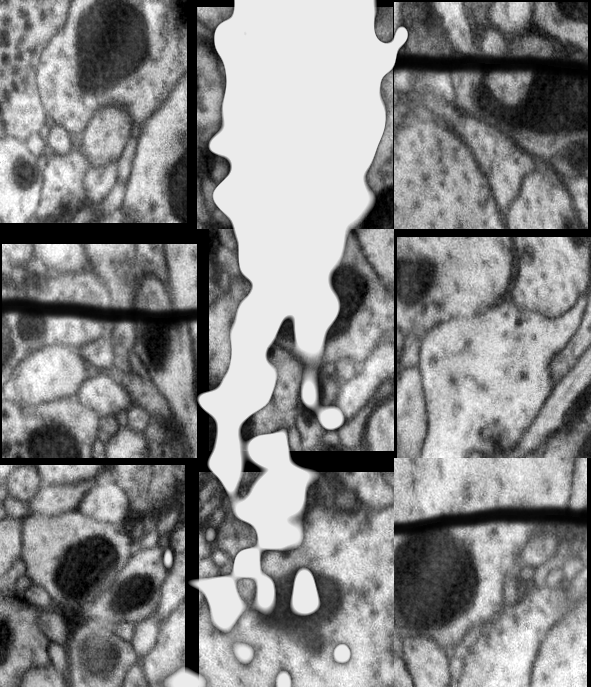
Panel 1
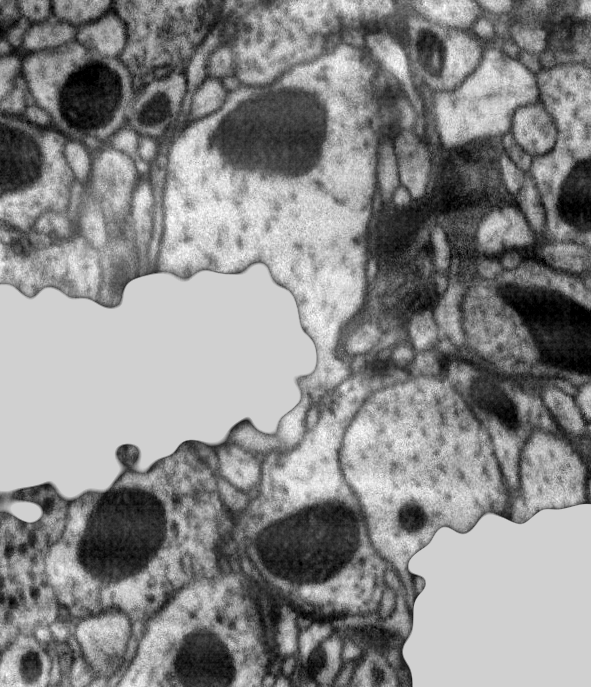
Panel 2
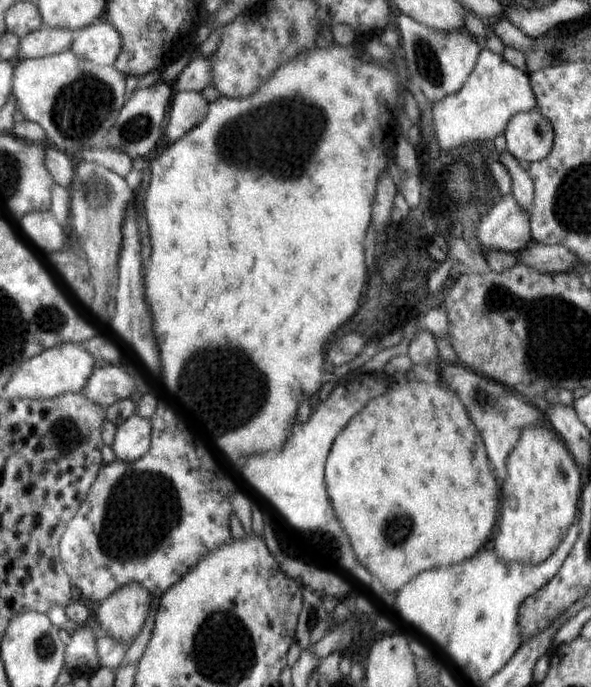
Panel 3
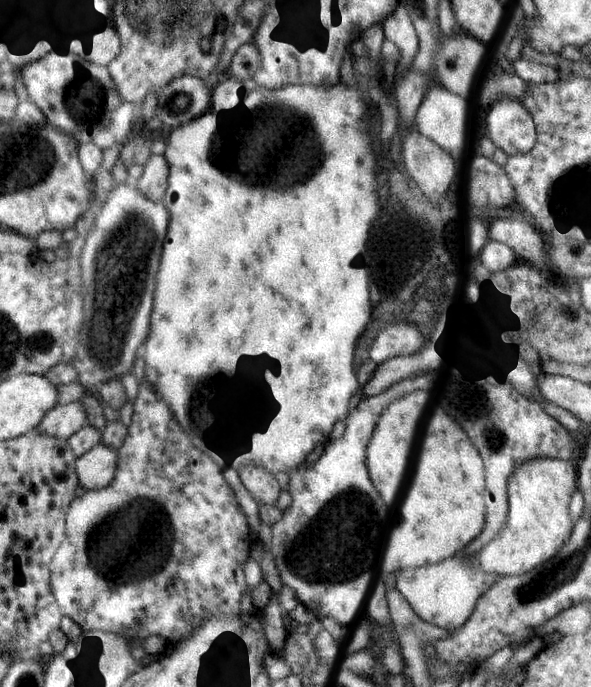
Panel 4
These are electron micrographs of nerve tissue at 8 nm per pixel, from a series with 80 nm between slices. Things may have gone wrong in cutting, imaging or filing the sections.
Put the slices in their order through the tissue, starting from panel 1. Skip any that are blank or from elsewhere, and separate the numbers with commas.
1, 3, 2, 4

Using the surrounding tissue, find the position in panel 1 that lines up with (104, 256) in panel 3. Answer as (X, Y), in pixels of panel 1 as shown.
(120, 276)

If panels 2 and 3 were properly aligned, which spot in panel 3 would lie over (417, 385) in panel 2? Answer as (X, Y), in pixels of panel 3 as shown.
(409, 393)

